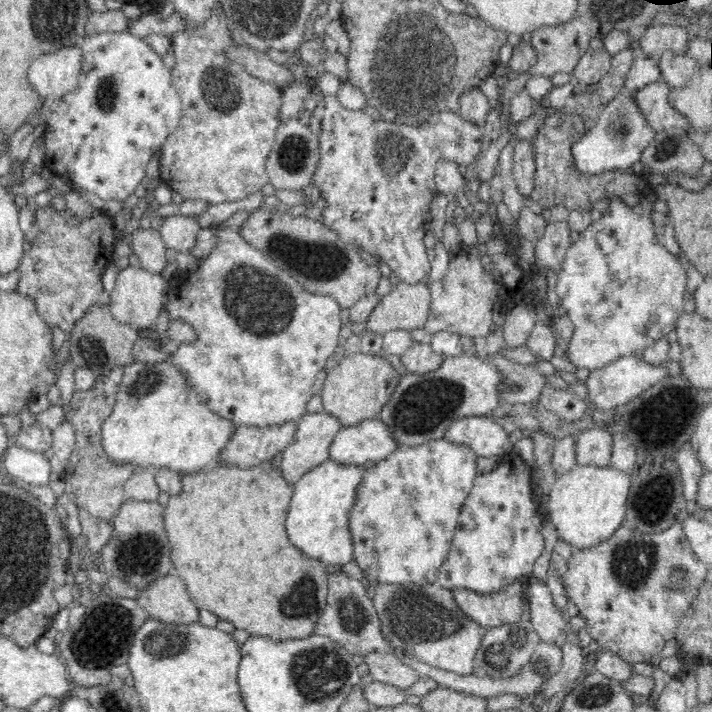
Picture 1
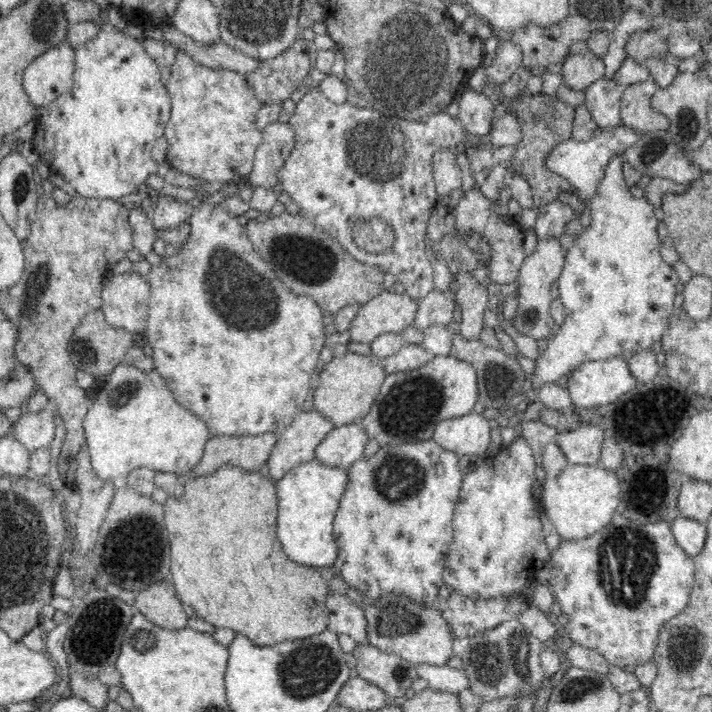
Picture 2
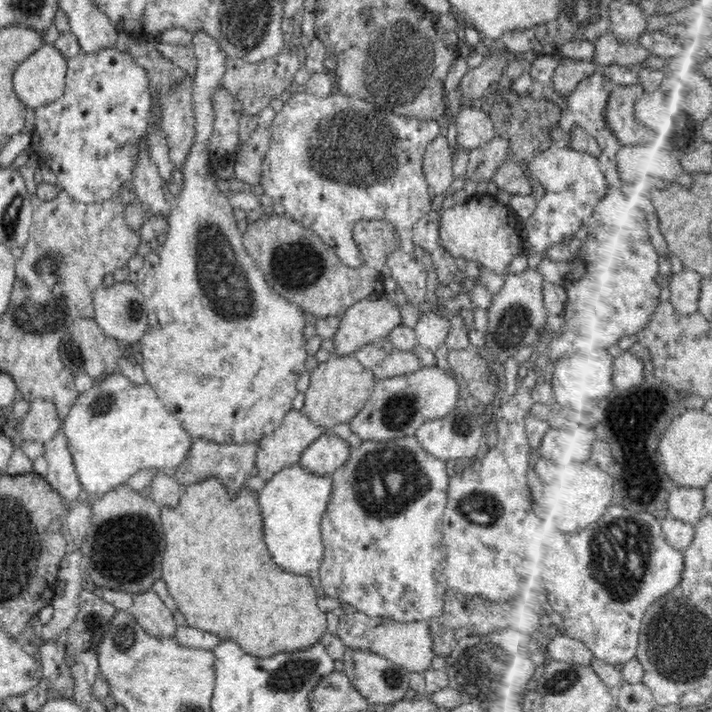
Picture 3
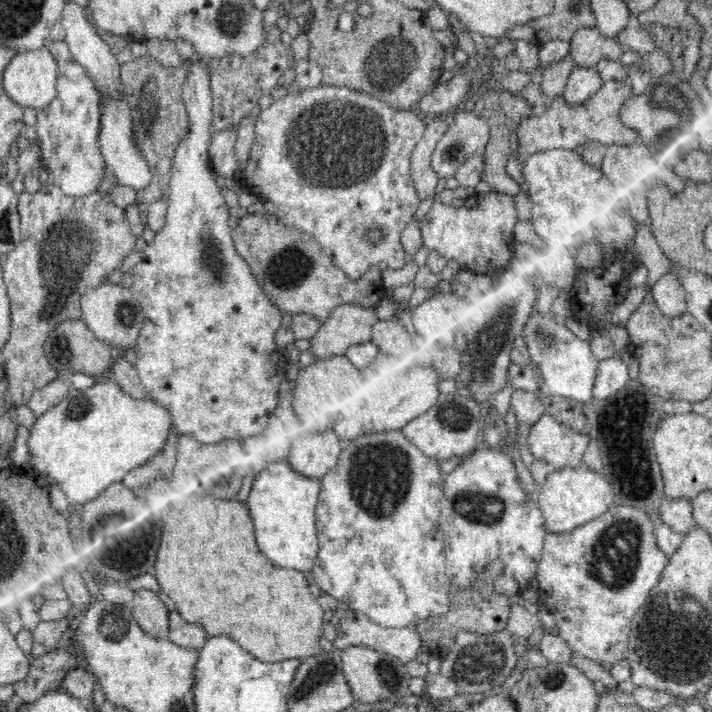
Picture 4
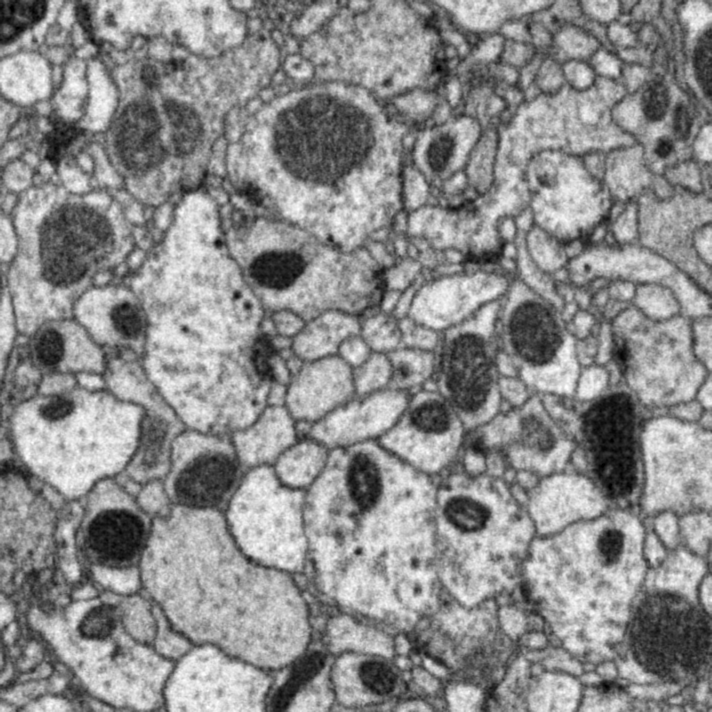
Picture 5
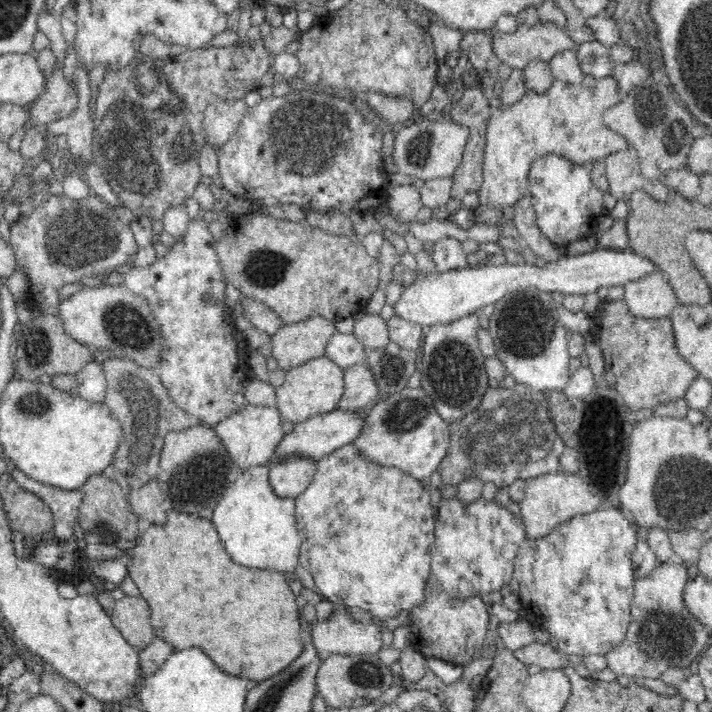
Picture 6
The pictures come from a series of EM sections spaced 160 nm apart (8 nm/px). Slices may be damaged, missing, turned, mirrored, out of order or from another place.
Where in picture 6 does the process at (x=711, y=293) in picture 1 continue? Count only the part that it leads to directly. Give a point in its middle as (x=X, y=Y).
(x=650, y=297)

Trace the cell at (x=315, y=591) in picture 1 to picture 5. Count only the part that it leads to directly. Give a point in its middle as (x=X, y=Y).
(x=211, y=593)

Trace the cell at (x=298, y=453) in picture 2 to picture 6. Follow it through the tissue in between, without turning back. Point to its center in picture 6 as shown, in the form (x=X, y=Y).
(x=251, y=436)

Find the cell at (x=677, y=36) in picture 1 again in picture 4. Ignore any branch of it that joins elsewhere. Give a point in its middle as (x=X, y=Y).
(x=588, y=47)

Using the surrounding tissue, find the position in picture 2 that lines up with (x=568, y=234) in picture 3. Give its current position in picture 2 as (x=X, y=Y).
(x=569, y=231)

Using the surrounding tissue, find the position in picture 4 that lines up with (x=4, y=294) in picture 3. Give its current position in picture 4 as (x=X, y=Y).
(x=2, y=293)

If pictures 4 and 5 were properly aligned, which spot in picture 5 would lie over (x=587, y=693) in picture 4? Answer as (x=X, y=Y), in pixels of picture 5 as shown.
(x=584, y=695)

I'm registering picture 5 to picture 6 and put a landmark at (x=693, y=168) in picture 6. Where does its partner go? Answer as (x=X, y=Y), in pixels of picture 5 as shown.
(x=693, y=168)

